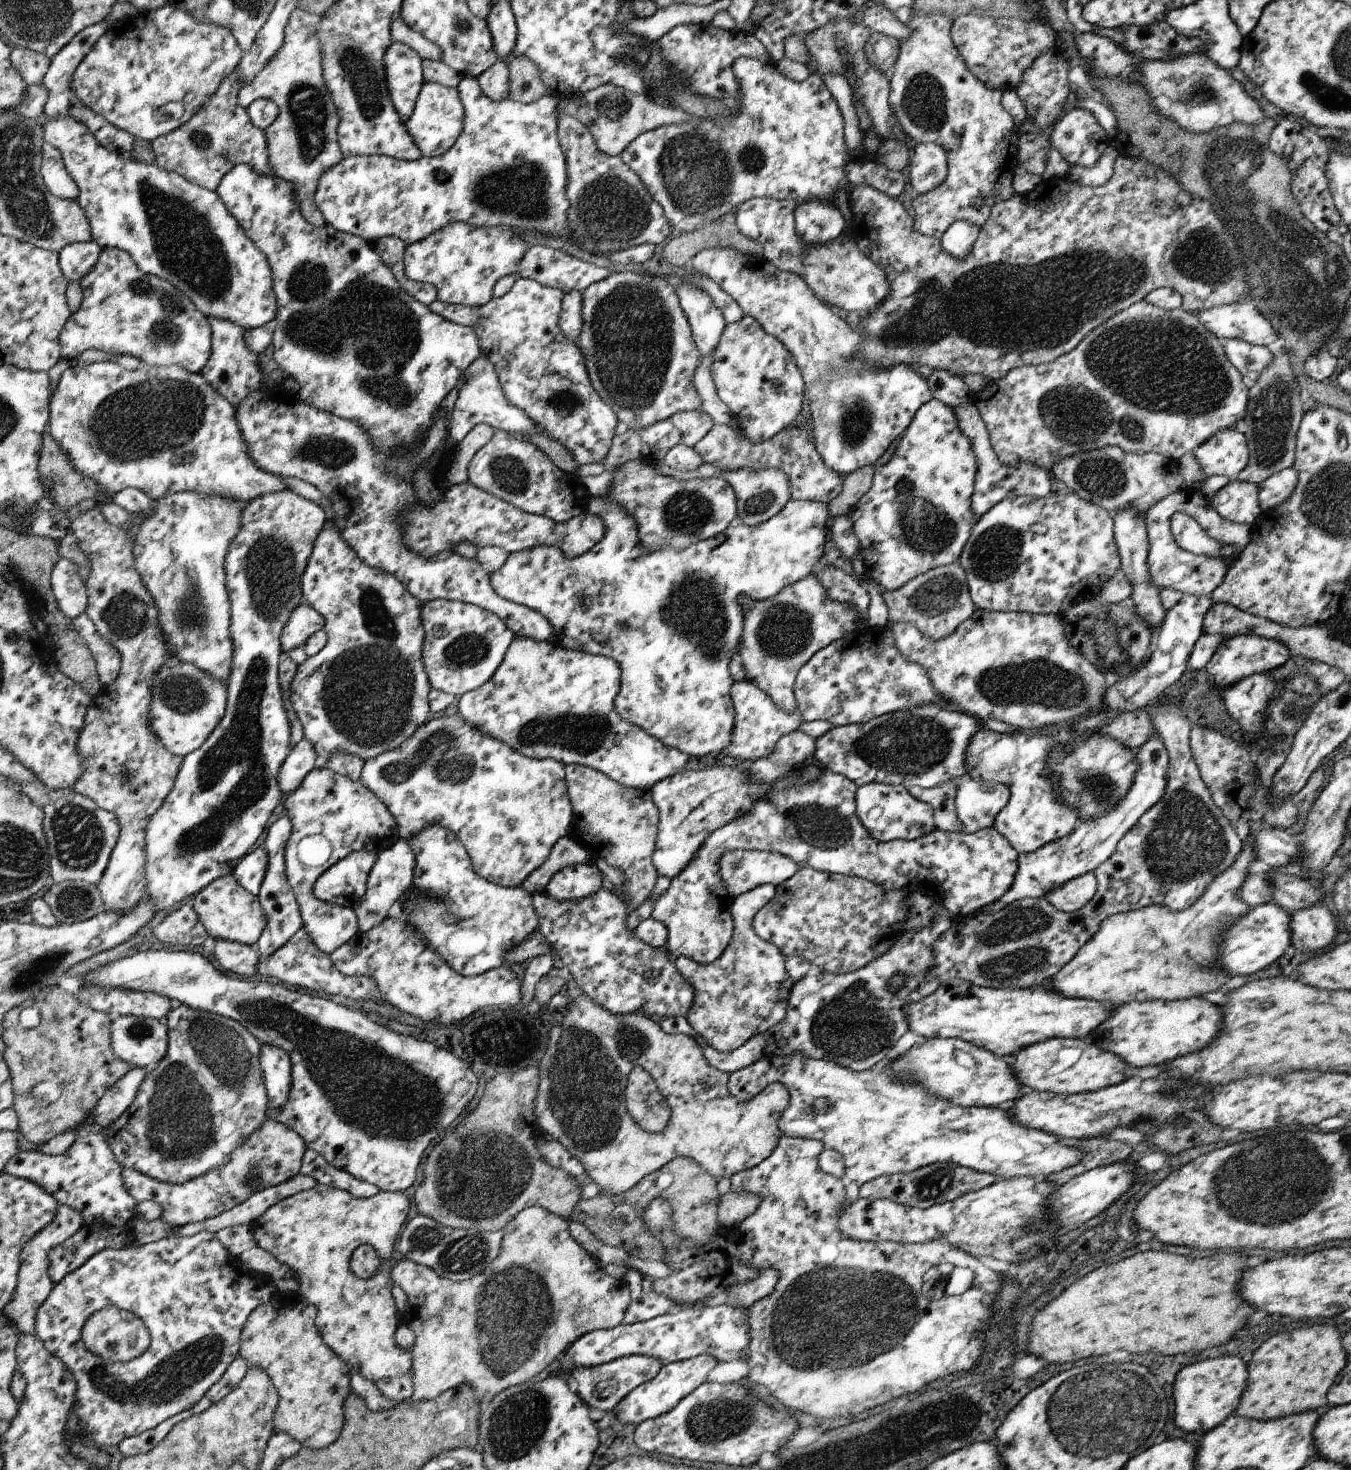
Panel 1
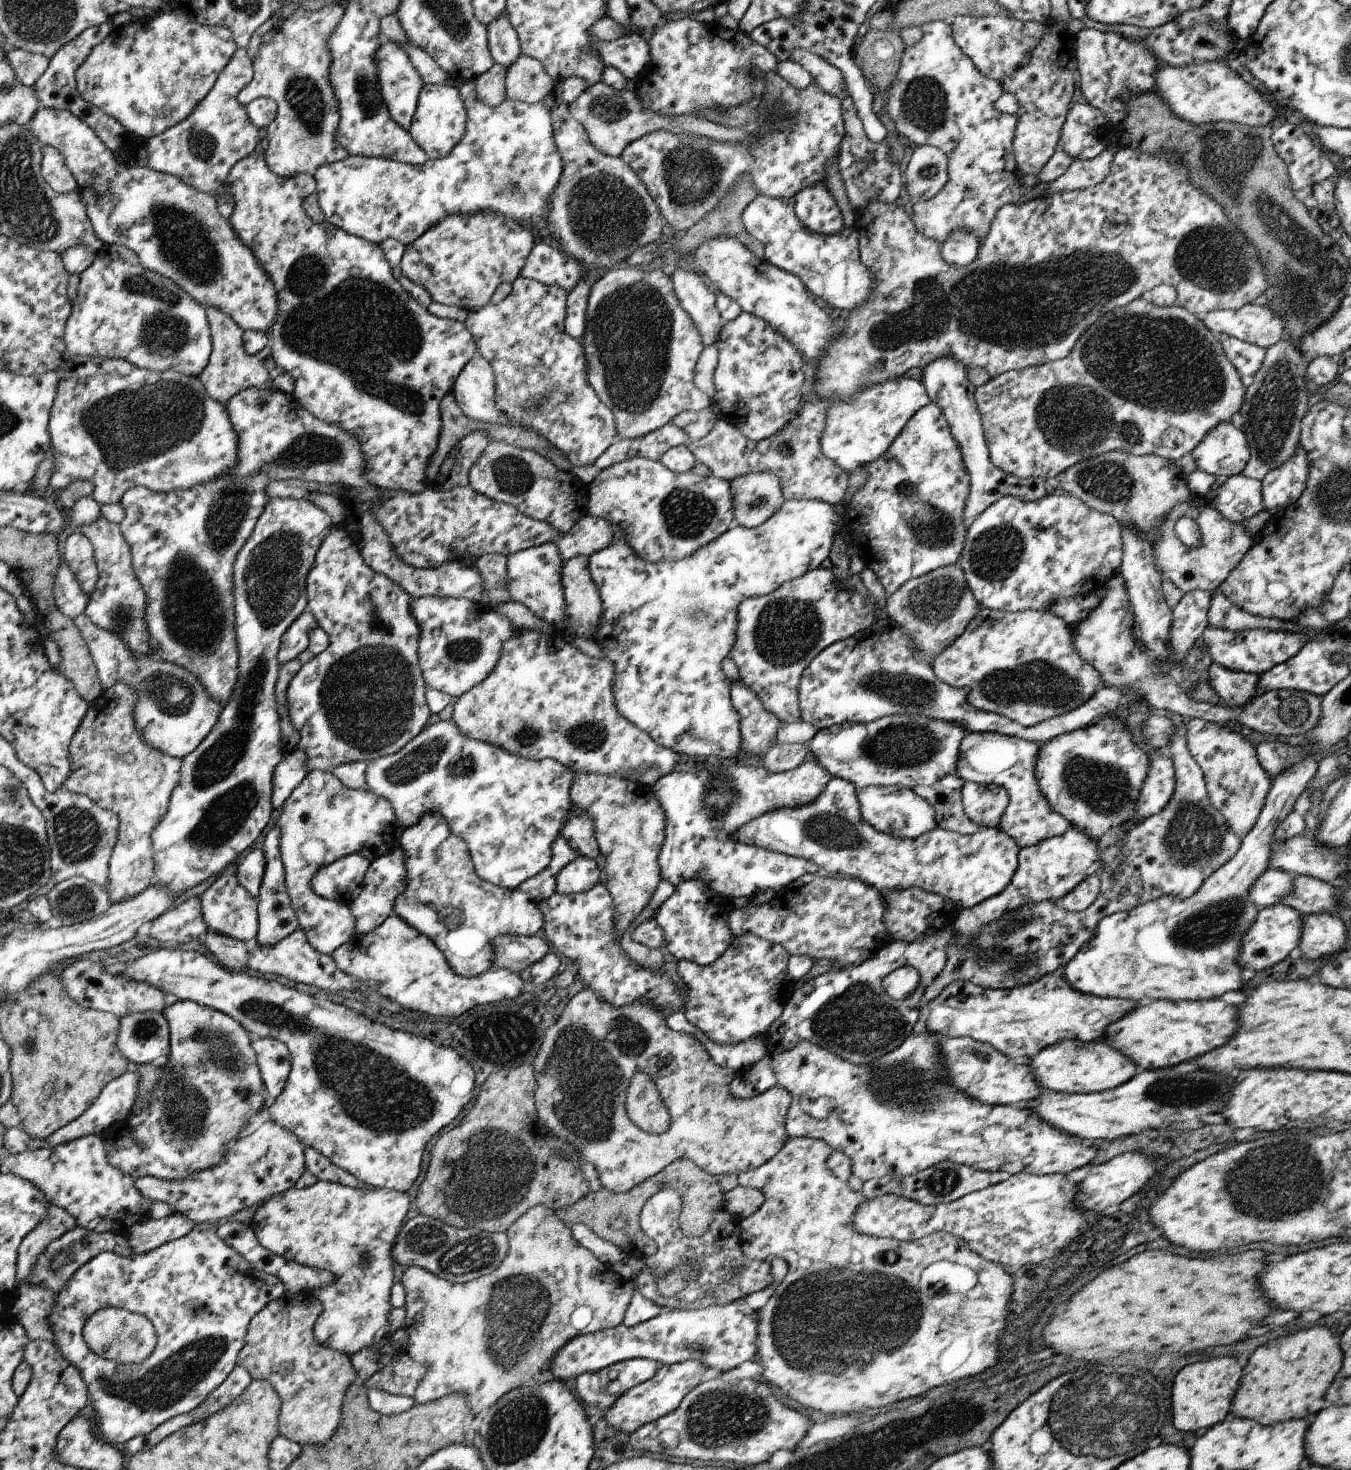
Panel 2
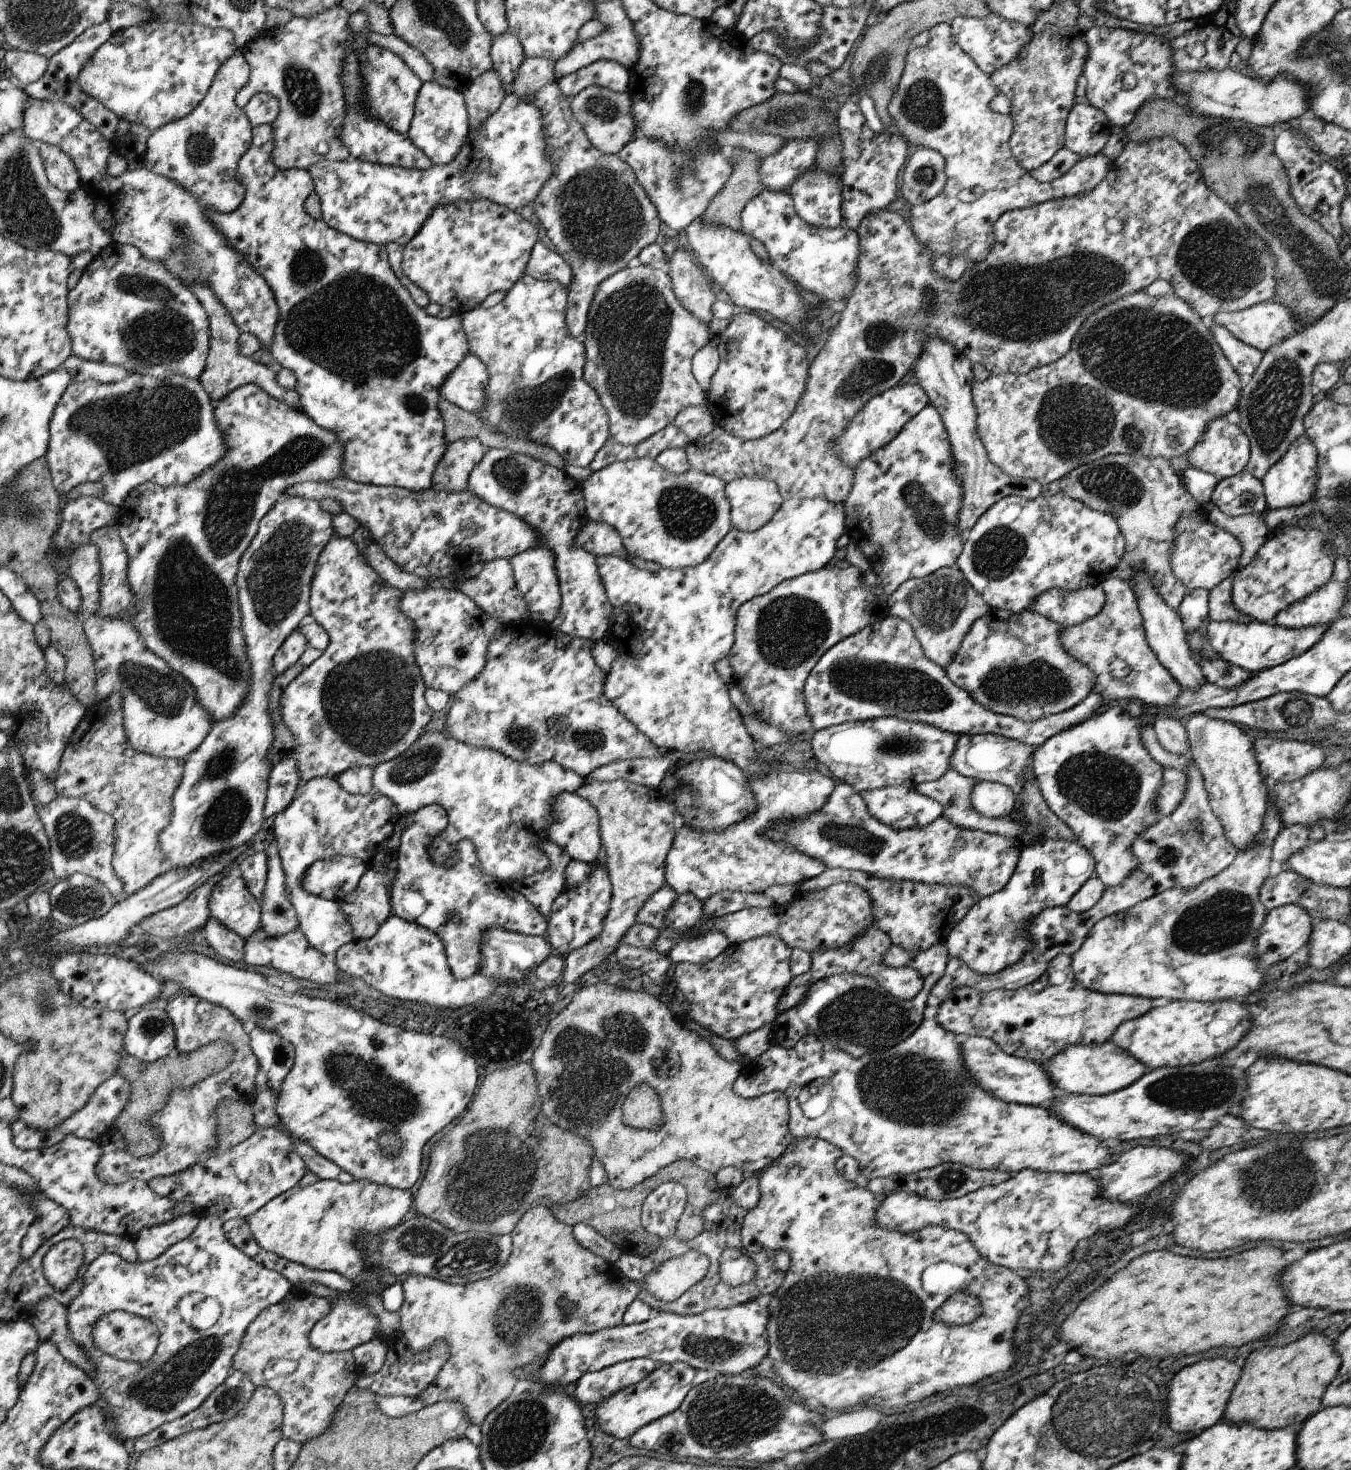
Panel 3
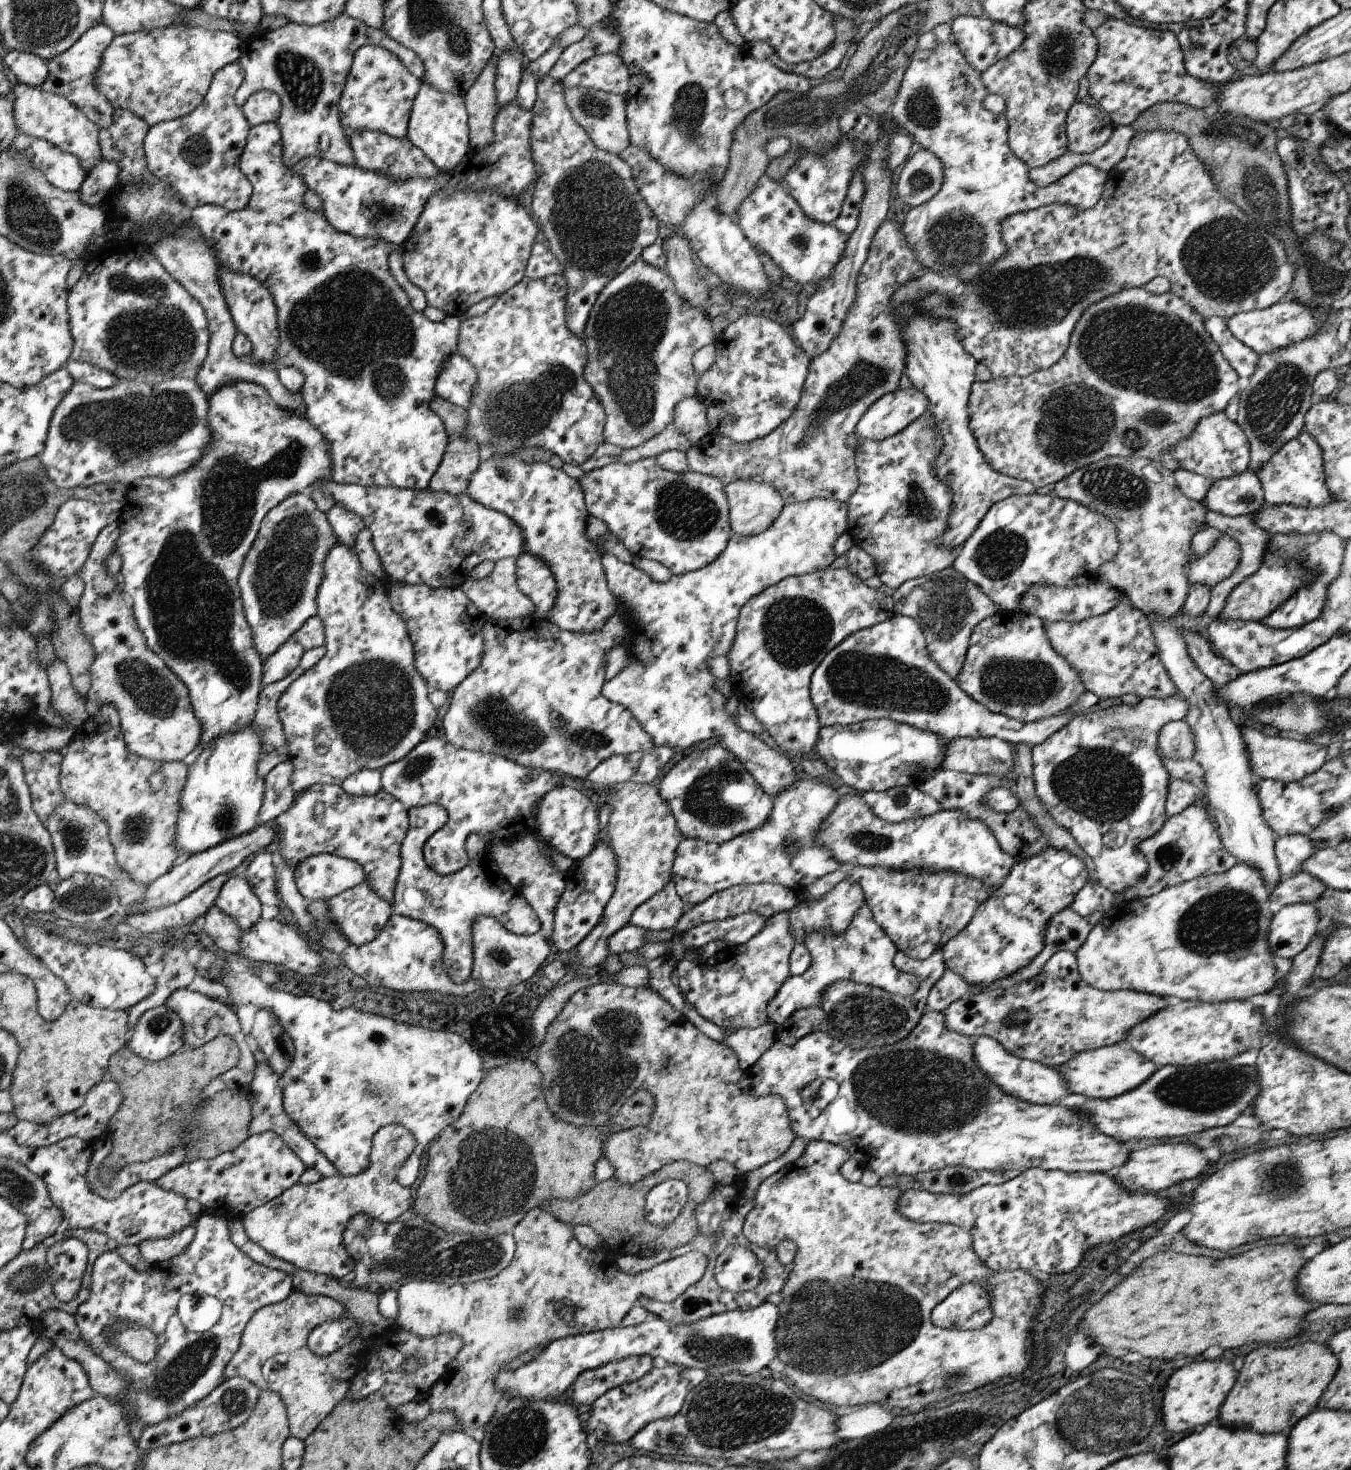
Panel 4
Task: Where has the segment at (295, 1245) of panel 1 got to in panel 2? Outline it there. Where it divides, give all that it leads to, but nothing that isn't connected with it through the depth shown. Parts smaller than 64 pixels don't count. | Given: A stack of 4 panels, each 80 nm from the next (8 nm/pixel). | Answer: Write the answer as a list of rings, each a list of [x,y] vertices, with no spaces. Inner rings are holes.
[[[315,1181],[311,1186],[300,1189],[291,1187],[283,1193],[269,1197],[249,1218],[249,1225],[259,1246],[273,1254],[281,1255],[286,1261],[293,1261],[318,1271],[331,1271],[335,1276],[333,1284],[309,1290],[322,1302],[321,1316],[313,1326],[316,1342],[347,1356],[361,1349],[377,1347],[380,1368],[392,1361],[397,1354],[396,1349],[389,1345],[391,1332],[387,1320],[389,1288],[393,1286],[391,1248],[409,1210],[409,1195],[411,1194],[407,1192],[386,1188],[353,1188],[329,1181]]]

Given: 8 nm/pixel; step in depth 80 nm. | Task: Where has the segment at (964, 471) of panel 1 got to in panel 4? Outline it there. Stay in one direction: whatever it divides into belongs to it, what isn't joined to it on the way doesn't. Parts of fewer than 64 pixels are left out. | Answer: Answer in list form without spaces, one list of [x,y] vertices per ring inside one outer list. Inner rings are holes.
[[[928,410],[893,436],[880,441],[861,441],[857,444],[857,451],[854,453],[854,465],[858,471],[858,488],[850,496],[849,500],[847,500],[847,506],[849,507],[849,528],[846,533],[853,536],[853,544],[855,546],[858,546],[873,558],[876,575],[881,581],[881,584],[885,584],[891,590],[895,590],[902,582],[911,580],[912,578],[919,578],[927,573],[939,572],[945,567],[949,567],[955,558],[957,550],[947,549],[940,544],[941,533],[946,529],[946,516],[950,510],[950,500],[952,497],[951,491],[946,483],[941,482],[932,472],[932,462],[937,456],[941,445],[941,437],[934,427],[933,419]]]

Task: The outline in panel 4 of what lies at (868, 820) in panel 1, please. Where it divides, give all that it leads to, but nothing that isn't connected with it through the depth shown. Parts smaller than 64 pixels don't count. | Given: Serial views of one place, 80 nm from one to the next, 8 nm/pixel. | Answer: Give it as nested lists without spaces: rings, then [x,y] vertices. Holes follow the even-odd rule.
[[[919,786],[865,792],[861,798],[877,818],[887,823],[923,818],[941,809],[936,800],[919,790]]]

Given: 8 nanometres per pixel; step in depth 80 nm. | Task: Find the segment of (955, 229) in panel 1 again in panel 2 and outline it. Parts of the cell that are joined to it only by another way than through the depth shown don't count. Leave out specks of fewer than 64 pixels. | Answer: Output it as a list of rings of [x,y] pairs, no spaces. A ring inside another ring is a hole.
[[[954,230],[940,247],[941,260],[948,266],[964,267],[976,258],[977,238],[964,230]]]

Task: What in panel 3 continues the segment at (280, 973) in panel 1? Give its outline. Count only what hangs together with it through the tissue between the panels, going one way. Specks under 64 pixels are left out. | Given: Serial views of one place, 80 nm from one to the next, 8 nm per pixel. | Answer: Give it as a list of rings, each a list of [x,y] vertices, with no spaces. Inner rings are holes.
[[[257,927],[257,930],[245,939],[242,964],[253,966],[269,966],[279,972],[290,974],[293,978],[328,984],[340,980],[340,973],[336,968],[333,957],[324,955],[316,948],[309,946],[305,935],[299,931],[289,931],[279,936],[267,936],[266,932]]]

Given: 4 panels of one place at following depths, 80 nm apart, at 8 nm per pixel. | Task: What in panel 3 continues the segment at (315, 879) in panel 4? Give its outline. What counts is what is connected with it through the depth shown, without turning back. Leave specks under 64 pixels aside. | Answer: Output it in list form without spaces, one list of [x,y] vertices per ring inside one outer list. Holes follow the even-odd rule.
[[[339,855],[319,859],[305,870],[305,877],[300,885],[306,893],[337,904],[346,894],[356,889],[366,870],[364,862],[355,857]]]

